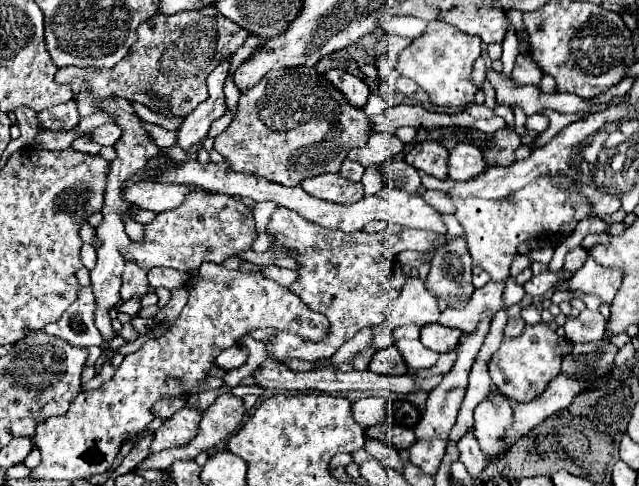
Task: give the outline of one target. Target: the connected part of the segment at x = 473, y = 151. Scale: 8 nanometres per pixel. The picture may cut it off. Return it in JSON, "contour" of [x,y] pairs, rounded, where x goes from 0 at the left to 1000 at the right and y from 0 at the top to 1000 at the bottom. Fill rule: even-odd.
{"contour":[[[715,294],[703,319],[703,364],[709,372],[734,372],[759,352],[753,311],[734,294]]]}

